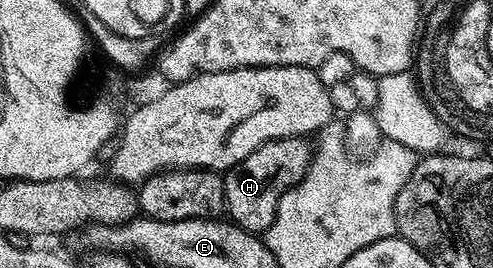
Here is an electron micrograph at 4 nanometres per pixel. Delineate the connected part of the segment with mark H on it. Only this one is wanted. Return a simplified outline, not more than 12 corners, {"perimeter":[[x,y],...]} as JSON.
{"perimeter":[[271,140],[224,171],[225,214],[264,235],[307,172],[305,140]]}

